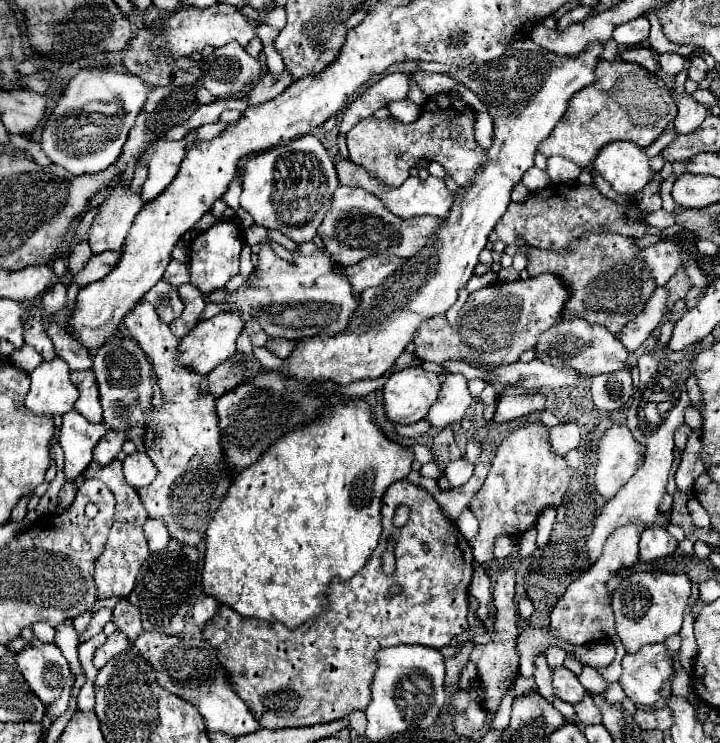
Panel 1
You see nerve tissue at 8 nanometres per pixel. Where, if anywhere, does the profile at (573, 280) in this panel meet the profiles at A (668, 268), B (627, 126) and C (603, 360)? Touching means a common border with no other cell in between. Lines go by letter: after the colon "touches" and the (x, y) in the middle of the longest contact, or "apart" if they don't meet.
A: touches (649, 267)
B: apart
C: touches (589, 322)

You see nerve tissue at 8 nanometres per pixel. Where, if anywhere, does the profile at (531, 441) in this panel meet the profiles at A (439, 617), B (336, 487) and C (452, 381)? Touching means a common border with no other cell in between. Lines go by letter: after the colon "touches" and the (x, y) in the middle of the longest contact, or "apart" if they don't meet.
A: touches (471, 551)
B: apart
C: apart

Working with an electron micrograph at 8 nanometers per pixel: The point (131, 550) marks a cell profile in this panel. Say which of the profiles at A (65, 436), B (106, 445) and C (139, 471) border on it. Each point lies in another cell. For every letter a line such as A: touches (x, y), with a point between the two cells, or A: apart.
A: touches (86, 467)
B: touches (103, 464)
C: touches (125, 478)

